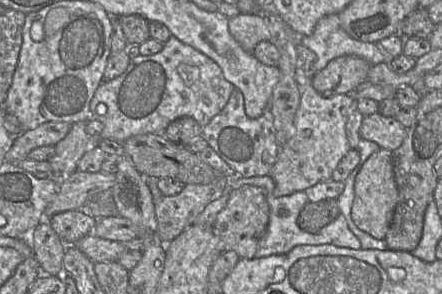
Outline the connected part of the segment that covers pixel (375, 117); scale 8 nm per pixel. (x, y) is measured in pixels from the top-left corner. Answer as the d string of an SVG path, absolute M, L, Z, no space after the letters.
M379 112L364 116L360 128L362 139L373 141L391 152L401 146L406 136L407 128L396 117L386 117Z

